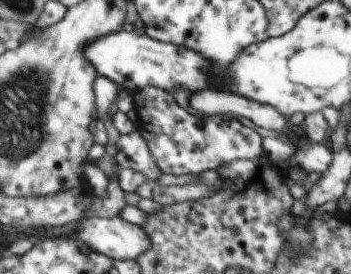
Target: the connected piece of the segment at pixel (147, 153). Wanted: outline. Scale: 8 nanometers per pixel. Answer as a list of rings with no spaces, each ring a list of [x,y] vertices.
[[[139,131],[119,138],[116,161],[120,163],[121,169],[131,168],[144,173],[149,183],[157,175],[161,177],[162,171],[158,166],[158,160],[154,158],[148,141]]]

